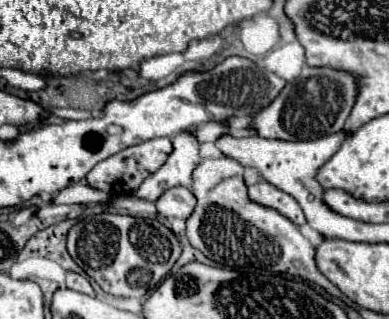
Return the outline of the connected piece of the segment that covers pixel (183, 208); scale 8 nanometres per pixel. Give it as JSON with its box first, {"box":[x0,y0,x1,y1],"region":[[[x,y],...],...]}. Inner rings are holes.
{"box":[154,186,194,218],"region":[[[178,186],[178,188],[166,190],[154,204],[158,212],[166,218],[172,218],[172,216],[186,218],[194,210],[194,194],[188,188]]]}

